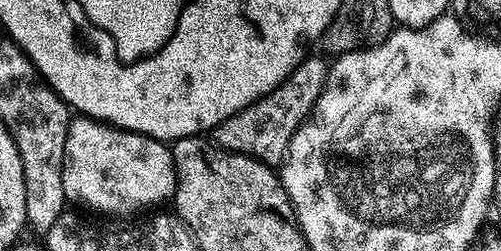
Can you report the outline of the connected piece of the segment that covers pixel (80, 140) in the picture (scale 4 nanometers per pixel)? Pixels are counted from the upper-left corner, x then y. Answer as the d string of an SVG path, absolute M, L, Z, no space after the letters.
M90 117L72 118L65 137L65 157L63 158L63 180L68 204L84 203L103 215L131 215L146 207L155 207L172 198L175 193L175 162L171 147L162 139L139 135L135 131L125 131L109 123L100 123Z

